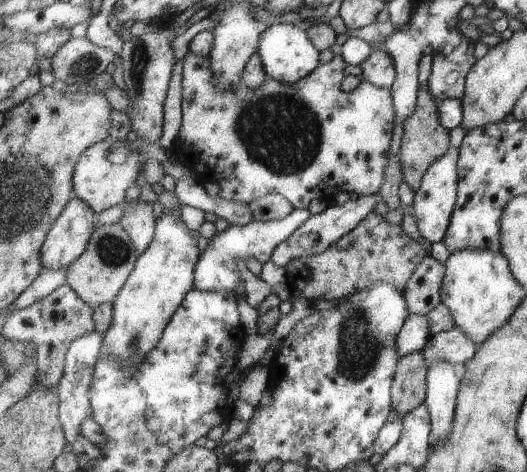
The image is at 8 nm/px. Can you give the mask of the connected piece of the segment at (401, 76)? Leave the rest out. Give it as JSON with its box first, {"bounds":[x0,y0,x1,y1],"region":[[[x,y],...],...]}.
{"bounds":[383,29,424,126],"region":[[[397,29],[386,41],[383,50],[389,53],[396,66],[396,79],[390,88],[394,94],[394,107],[396,122],[405,126],[406,120],[415,112],[418,101],[419,87],[419,62],[423,58],[424,48],[408,32]]]}

